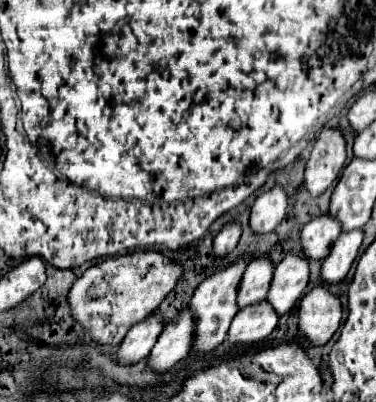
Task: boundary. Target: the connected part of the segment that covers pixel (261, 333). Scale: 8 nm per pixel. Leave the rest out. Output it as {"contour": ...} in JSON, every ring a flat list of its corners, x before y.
{"contour":[[268,300,240,308,228,330,230,344,252,344,264,340,278,324,278,314]]}

